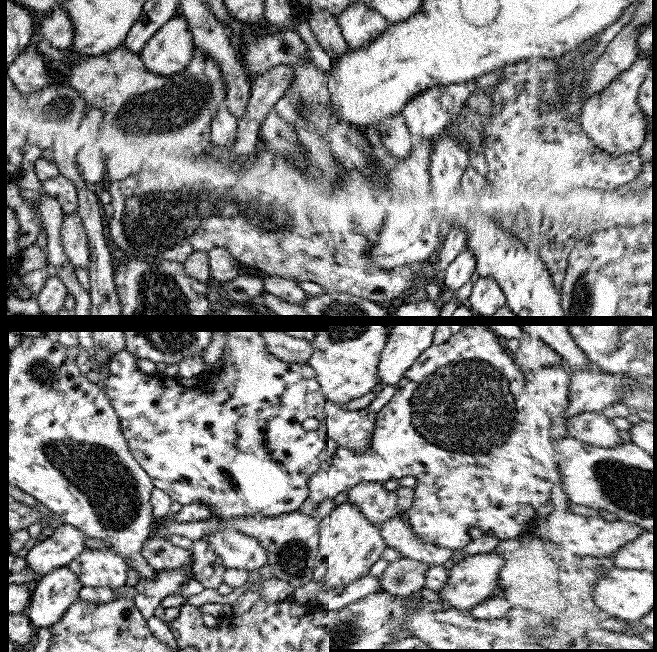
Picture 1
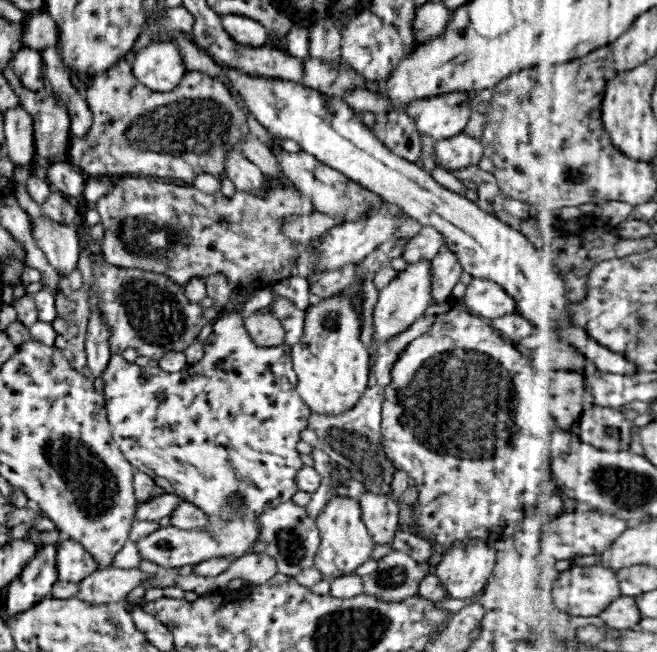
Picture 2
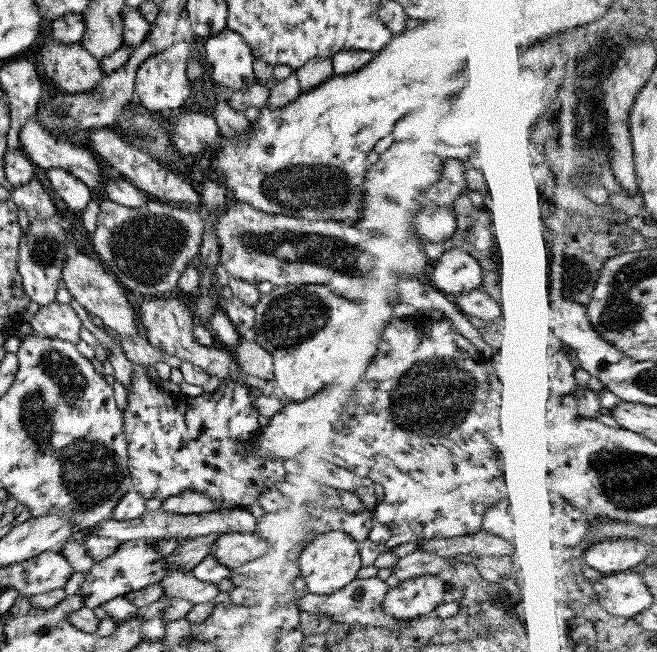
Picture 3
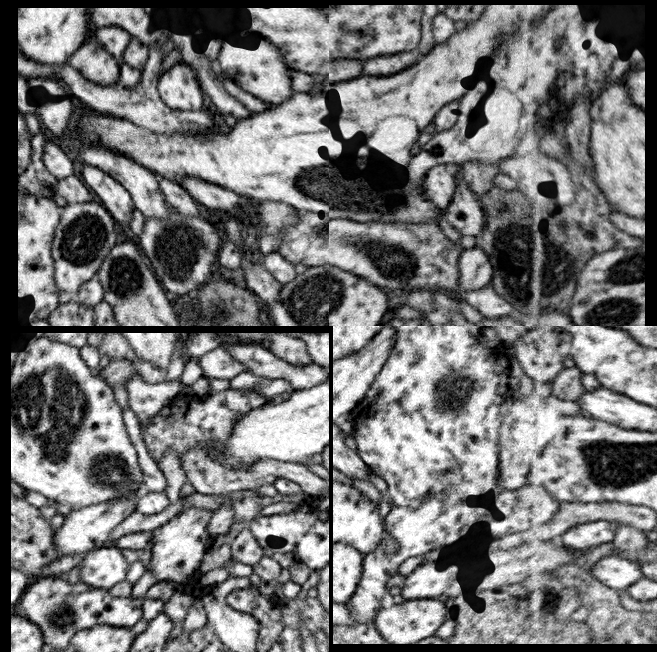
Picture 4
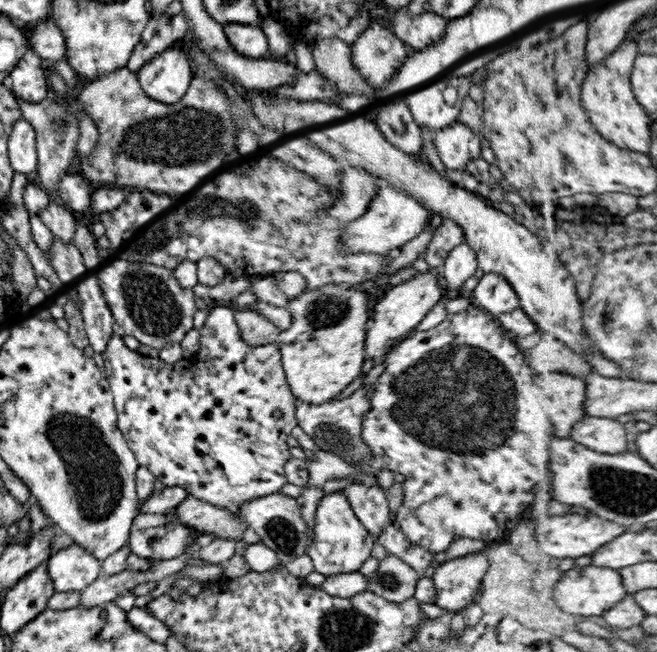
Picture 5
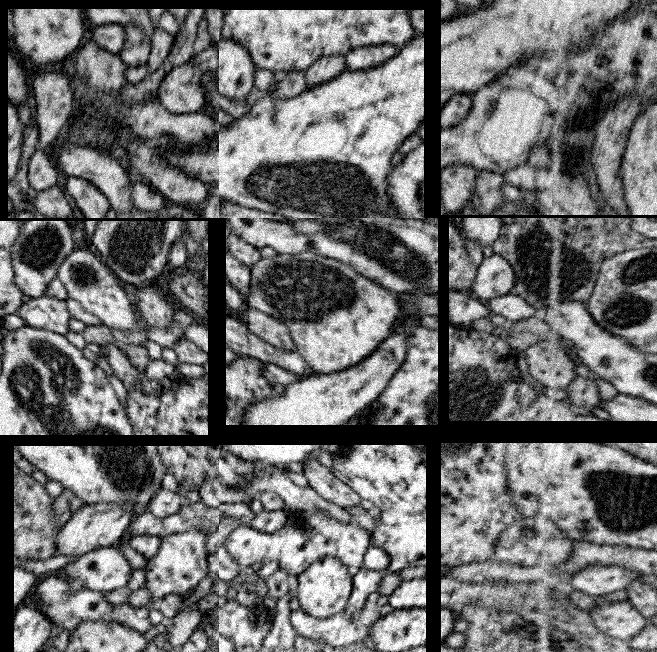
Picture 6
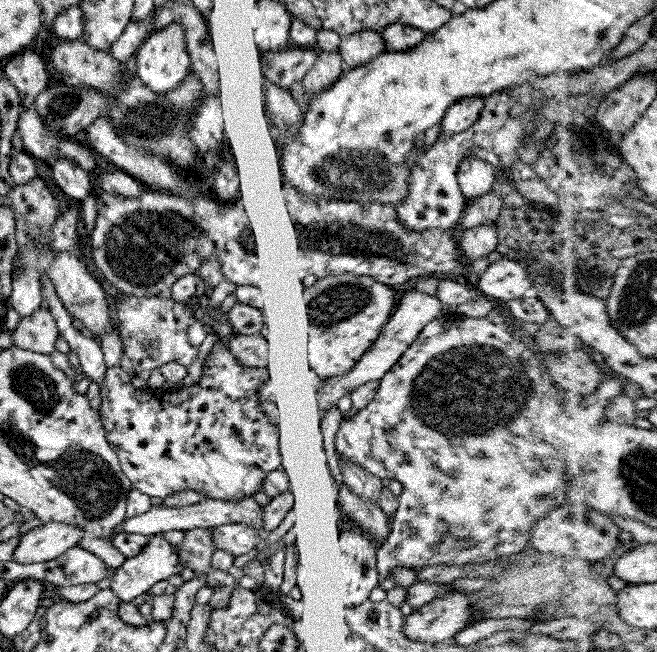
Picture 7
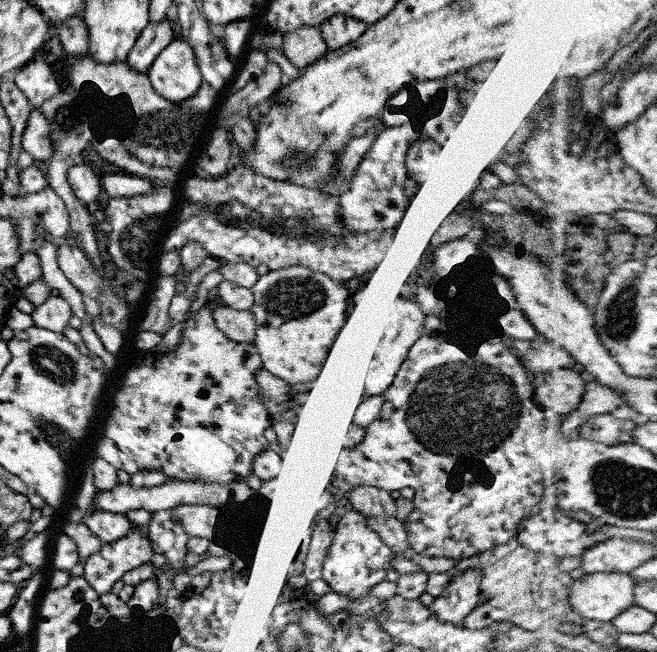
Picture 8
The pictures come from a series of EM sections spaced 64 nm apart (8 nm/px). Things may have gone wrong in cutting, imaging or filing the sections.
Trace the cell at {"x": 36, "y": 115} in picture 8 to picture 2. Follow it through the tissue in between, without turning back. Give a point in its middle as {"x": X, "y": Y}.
{"x": 20, "y": 145}

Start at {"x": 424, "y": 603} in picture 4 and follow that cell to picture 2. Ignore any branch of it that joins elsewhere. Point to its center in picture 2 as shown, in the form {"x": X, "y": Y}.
{"x": 464, "y": 571}

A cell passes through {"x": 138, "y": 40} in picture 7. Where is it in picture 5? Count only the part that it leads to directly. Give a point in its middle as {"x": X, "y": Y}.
{"x": 160, "y": 31}

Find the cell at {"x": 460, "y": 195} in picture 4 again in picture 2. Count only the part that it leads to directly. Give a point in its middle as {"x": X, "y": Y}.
{"x": 445, "y": 268}

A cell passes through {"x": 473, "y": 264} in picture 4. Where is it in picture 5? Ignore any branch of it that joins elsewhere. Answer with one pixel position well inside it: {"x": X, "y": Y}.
{"x": 491, "y": 293}

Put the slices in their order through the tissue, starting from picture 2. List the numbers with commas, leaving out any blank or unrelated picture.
2, 5, 1, 8, 7, 3, 6, 4

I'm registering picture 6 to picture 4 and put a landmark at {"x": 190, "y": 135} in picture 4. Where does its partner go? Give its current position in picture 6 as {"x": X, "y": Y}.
{"x": 181, "y": 138}

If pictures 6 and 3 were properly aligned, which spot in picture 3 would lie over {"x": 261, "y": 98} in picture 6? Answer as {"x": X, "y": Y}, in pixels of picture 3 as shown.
{"x": 265, "y": 96}

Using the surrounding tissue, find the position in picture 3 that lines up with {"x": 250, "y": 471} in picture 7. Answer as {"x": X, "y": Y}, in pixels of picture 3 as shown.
{"x": 253, "y": 487}

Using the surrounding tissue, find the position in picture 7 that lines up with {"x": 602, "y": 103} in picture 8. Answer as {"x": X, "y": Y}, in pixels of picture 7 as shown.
{"x": 600, "y": 100}

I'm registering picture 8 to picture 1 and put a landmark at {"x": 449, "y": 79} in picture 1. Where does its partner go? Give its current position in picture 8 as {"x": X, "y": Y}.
{"x": 428, "y": 73}

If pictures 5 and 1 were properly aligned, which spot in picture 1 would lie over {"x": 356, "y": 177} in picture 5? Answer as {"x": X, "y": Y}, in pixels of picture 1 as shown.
{"x": 343, "y": 190}

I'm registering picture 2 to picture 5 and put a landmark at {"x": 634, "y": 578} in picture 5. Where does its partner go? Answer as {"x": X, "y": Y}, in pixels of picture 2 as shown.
{"x": 634, "y": 579}

